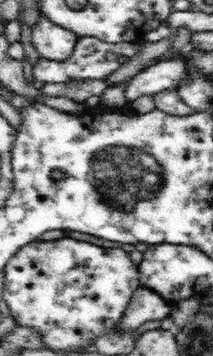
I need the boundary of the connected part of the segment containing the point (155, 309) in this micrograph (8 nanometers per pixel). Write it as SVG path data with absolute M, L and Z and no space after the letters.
M139 284L119 327L125 328L125 331L135 331L145 322L162 321L161 319L166 318L171 310L172 306L163 301L157 293Z

